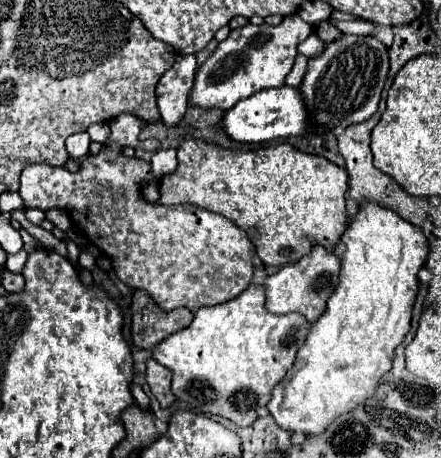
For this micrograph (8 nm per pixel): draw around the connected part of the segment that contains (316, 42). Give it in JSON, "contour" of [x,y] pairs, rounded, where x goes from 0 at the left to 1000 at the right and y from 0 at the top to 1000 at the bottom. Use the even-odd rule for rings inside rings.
{"contour":[[[707,72],[698,85],[689,85],[689,90],[676,98],[676,116],[703,124],[703,120],[717,120],[721,111],[730,111],[730,103],[735,103],[735,94],[721,85],[717,72]]]}

